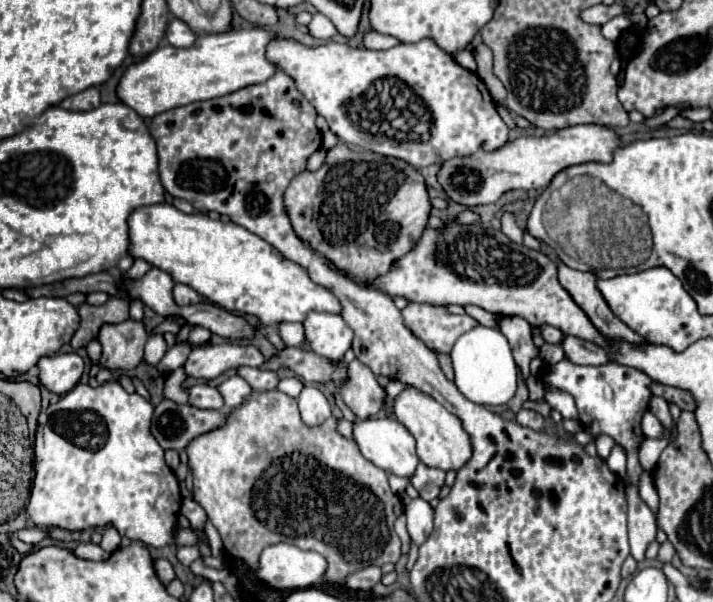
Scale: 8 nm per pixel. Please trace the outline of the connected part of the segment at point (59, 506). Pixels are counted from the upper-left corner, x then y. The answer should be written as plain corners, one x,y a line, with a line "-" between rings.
116,380
98,386
76,384
56,404
40,412
34,440
34,484
26,506
28,520
36,526
58,526
66,530
118,528
120,536
162,548
176,544
176,514
180,510
180,488
174,472
164,462
164,450
150,432
154,406
140,394
128,394

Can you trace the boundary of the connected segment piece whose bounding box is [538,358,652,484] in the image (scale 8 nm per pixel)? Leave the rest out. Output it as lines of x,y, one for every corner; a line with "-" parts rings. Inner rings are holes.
566,358
558,364
544,368
538,378
544,382
546,388
566,392
574,398
576,408
580,412
580,420
594,438
602,434
612,436
628,452
626,478
628,482
638,484
638,476
642,474
642,466
638,464
638,446
644,440
644,434
640,434
640,418
648,410
652,398
652,392
648,388
652,384
652,378
638,368
622,366
616,362
604,366
578,366

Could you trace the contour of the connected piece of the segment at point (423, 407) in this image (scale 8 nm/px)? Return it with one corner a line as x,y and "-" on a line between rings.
406,386
396,396
394,416
416,438
418,458
426,466
442,470
460,470
460,466
464,466
464,462
468,462
468,458
472,456
472,444
468,442
468,434
460,426
460,420
450,414
444,406
440,406
432,396
416,390
414,386

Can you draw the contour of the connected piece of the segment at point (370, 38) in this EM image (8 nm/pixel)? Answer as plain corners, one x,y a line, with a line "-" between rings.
368,32
364,36
364,46
370,50
388,50
392,46
398,46
400,40
394,36
386,36
386,34
378,34
378,32

